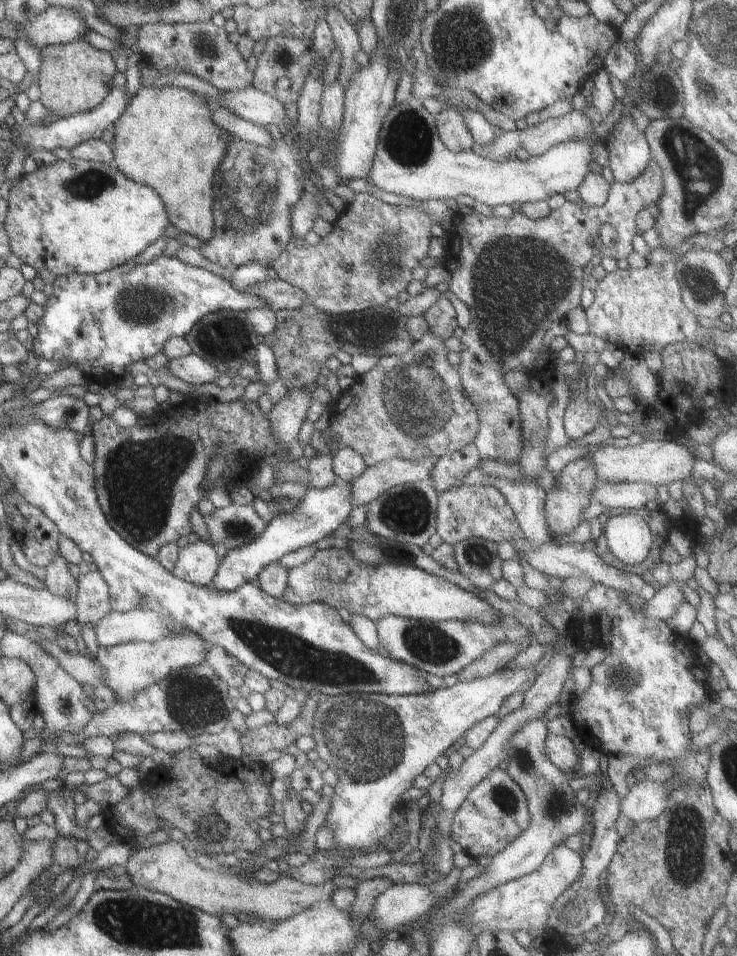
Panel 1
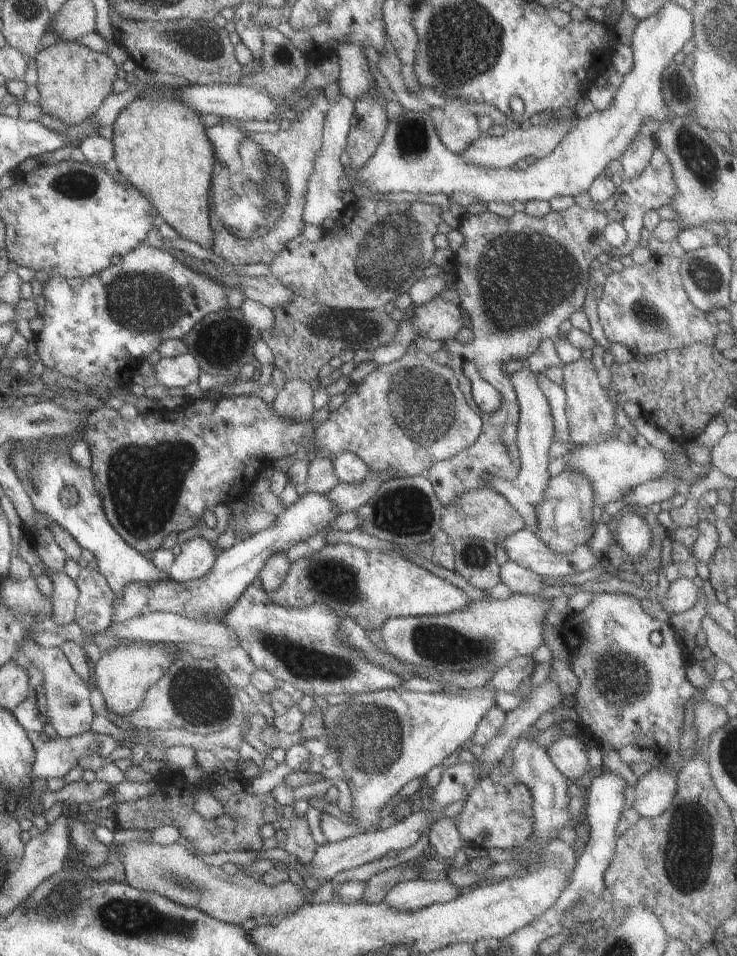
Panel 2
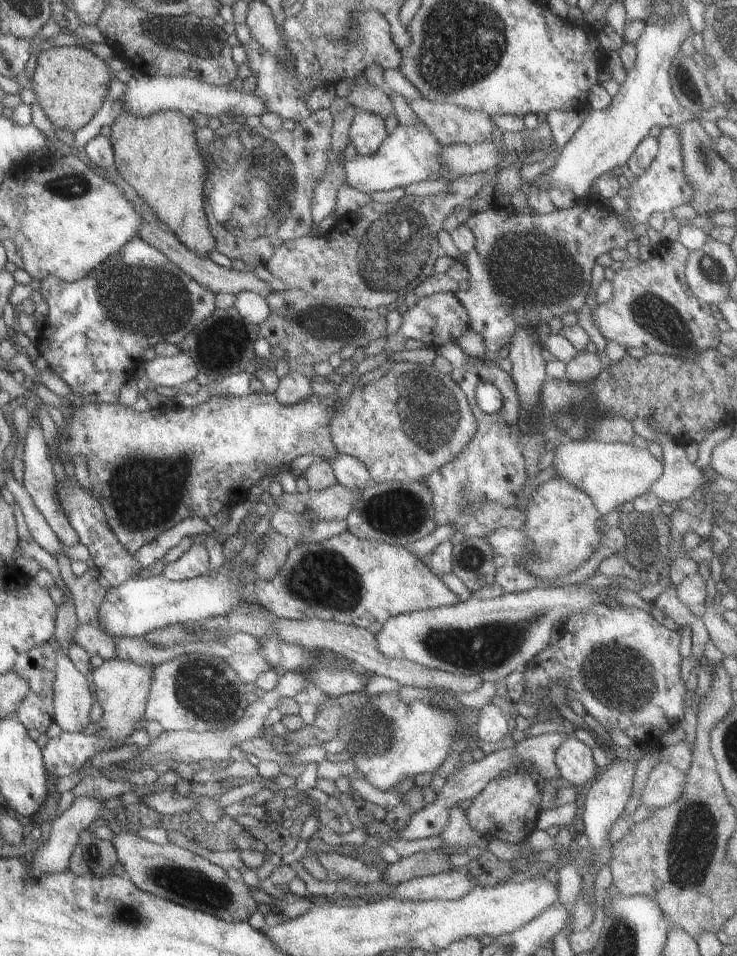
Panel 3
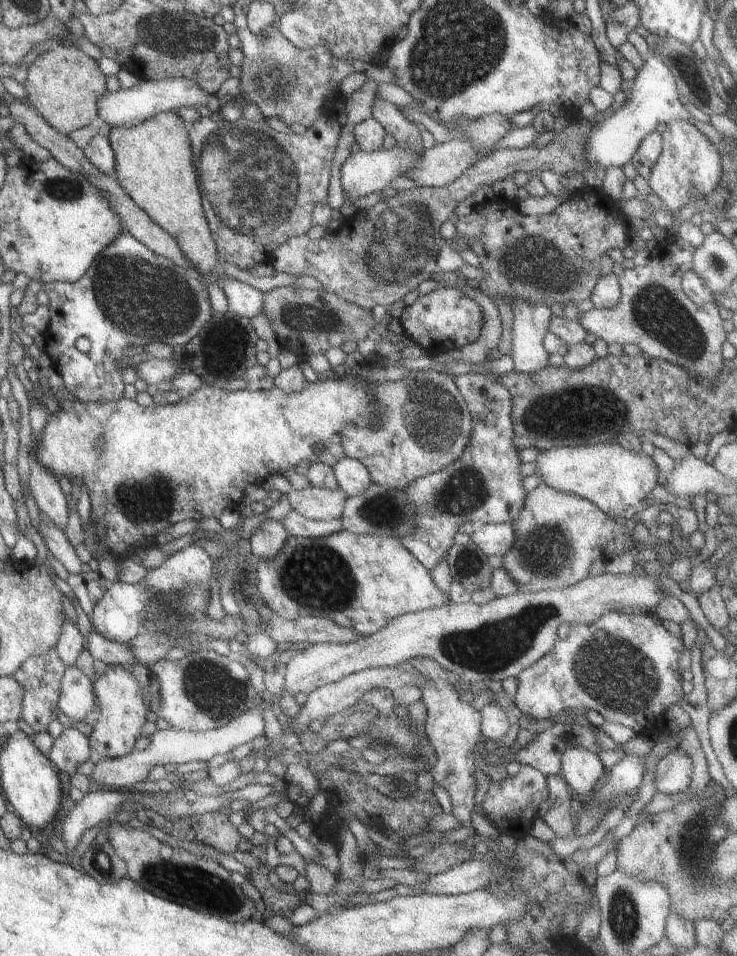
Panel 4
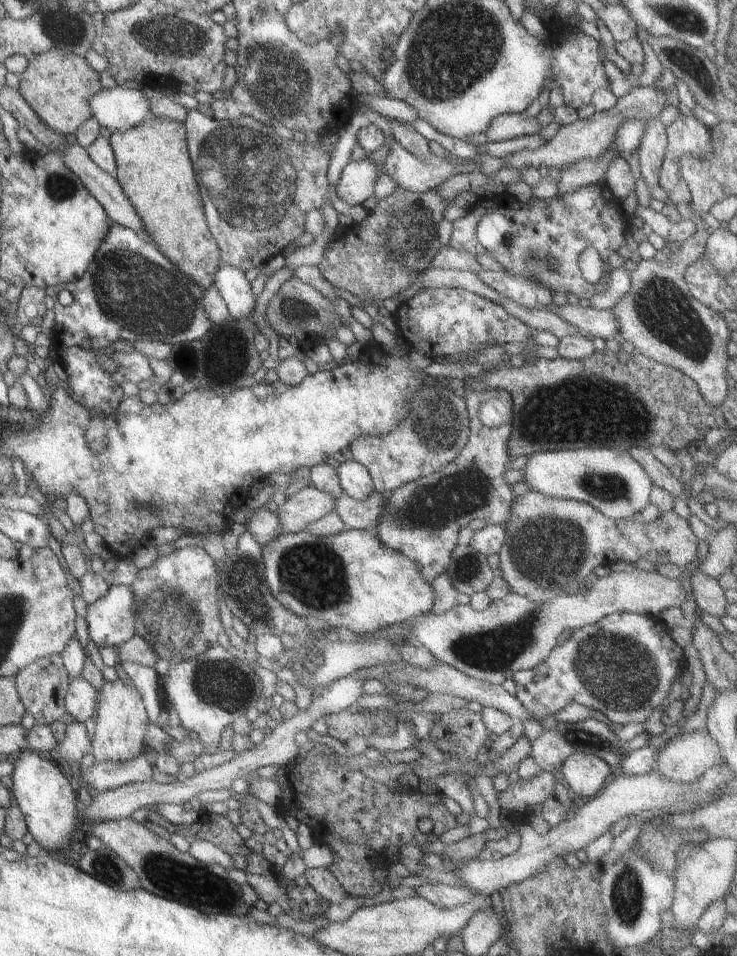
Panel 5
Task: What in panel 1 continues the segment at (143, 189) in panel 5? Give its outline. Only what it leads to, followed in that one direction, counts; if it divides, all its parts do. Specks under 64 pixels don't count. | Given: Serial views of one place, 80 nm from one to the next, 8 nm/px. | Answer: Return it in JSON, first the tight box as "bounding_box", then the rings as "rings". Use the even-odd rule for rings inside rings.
{"bounding_box":[111,87,231,241],"rings":[[[141,87],[111,126],[113,166],[129,180],[153,188],[173,228],[199,241],[210,240],[215,230],[213,182],[231,140],[229,132],[213,124],[212,111],[203,95],[185,88]]]}

